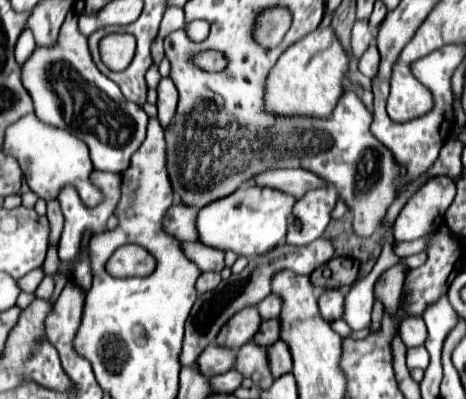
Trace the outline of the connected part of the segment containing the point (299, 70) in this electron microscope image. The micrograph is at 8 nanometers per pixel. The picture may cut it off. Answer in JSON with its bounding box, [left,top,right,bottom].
[263,28,349,118]

